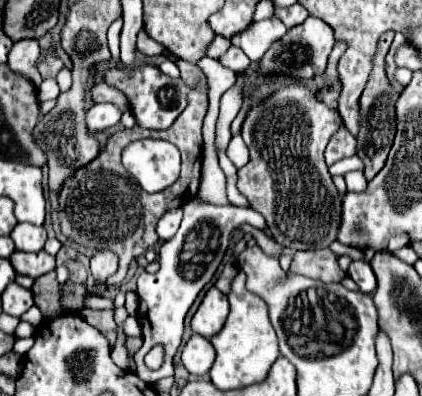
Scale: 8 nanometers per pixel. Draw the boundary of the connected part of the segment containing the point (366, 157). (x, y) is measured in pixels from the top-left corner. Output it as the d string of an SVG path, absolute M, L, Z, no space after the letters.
M392 30L384 32L384 36L380 38L380 48L376 52L372 76L370 76L370 80L368 80L362 96L360 96L360 130L358 130L358 136L356 136L356 140L358 140L356 154L364 162L364 174L366 174L368 180L374 178L382 170L382 166L384 166L384 162L388 158L388 152L392 148L394 134L396 134L396 116L394 114L396 114L396 100L400 98L400 92L396 92L392 88L392 84L390 84L390 80L386 76L386 62L384 62L392 40L394 40Z

